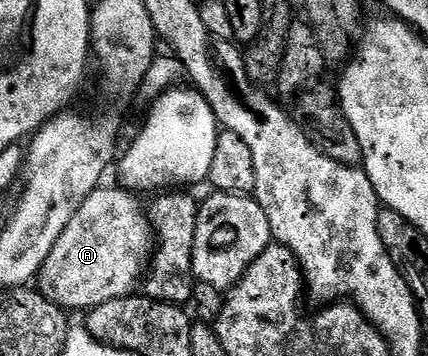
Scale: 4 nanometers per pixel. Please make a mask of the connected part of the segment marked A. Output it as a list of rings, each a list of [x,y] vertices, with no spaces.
[[[115,188],[93,190],[80,204],[42,266],[40,289],[67,312],[89,312],[108,300],[128,298],[139,289],[156,250],[156,237],[137,193]]]

